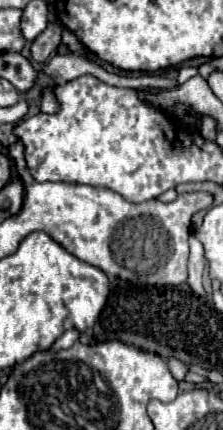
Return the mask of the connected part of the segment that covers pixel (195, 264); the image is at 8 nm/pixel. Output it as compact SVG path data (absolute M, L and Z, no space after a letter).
M191 236L189 244L191 244L191 256L189 256L187 284L193 288L193 292L197 296L205 296L203 286L201 286L201 274L203 274L203 266L205 266L205 250L203 250L203 244L195 236Z

